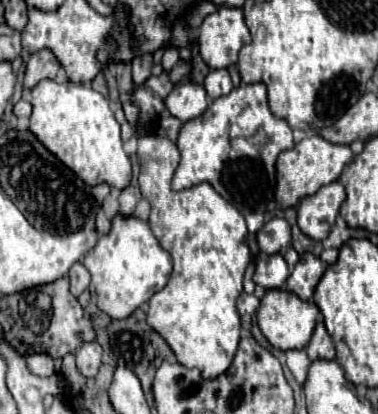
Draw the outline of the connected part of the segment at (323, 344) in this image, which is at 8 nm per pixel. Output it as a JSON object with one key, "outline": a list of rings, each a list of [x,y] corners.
{"outline":[[[322,320],[316,324],[316,330],[314,330],[312,340],[310,340],[310,344],[306,346],[306,350],[308,350],[310,360],[334,360],[334,358],[336,358],[332,340],[330,340],[330,336],[328,336]]]}

